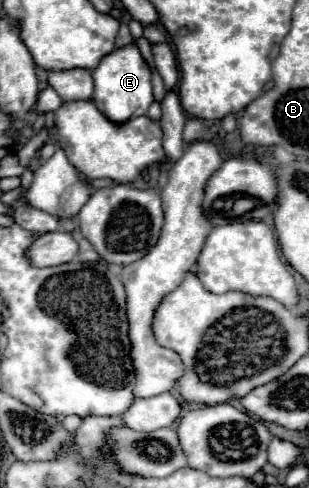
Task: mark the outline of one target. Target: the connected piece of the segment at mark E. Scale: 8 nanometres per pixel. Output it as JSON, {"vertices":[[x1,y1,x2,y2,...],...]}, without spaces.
{"vertices":[[136,44,114,50,104,56,100,66,92,72,94,78,94,104,96,108,112,118,112,122,126,122,128,118,144,116,154,102,152,84,150,84,150,68,144,62]]}

